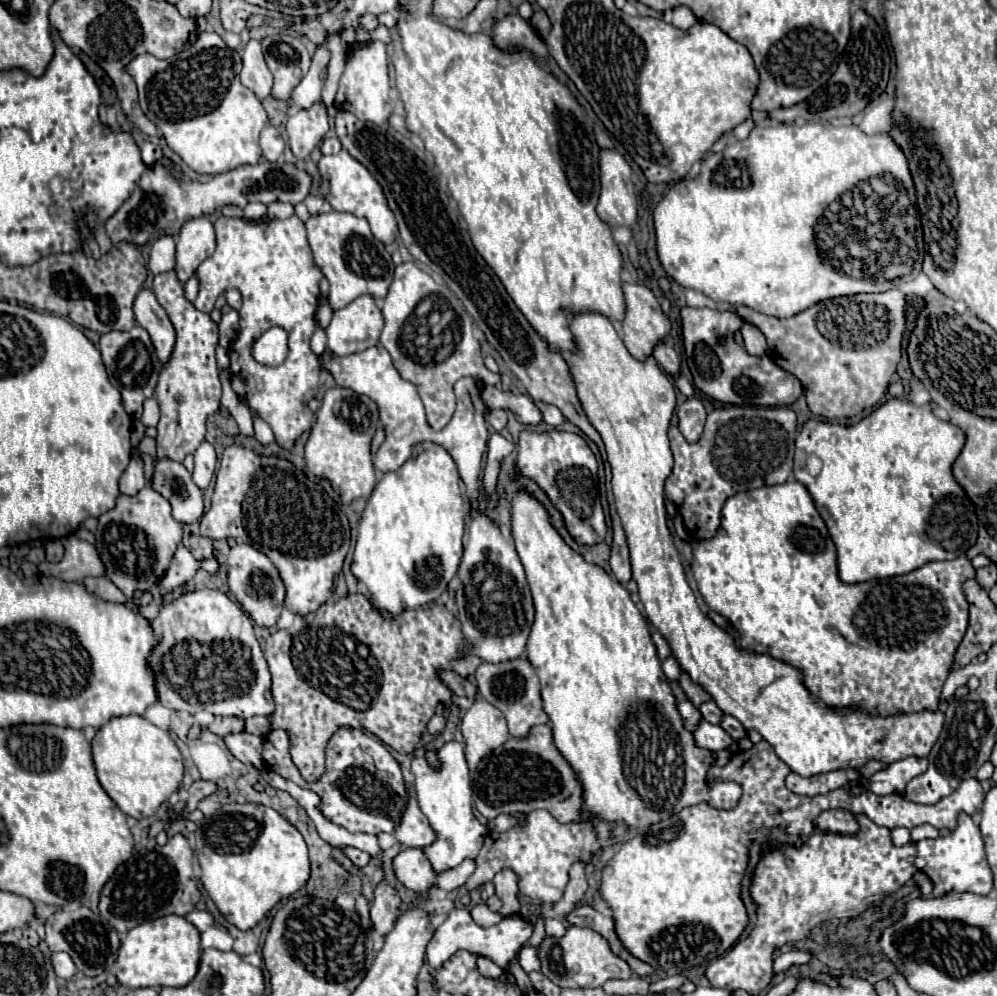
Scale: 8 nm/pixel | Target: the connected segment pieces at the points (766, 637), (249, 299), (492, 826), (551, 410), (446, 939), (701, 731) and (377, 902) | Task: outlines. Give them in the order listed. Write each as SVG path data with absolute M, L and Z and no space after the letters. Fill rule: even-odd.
M787 481L783 485L773 485L773 487L761 487L745 493L737 493L727 499L721 511L721 529L713 539L697 541L693 543L693 577L697 581L697 589L703 595L705 603L719 615L731 621L731 625L737 629L741 647L745 651L753 653L763 653L773 659L781 659L795 669L803 673L805 685L813 697L819 697L825 705L835 707L835 709L849 709L849 711L867 711L871 715L879 717L891 717L897 713L915 713L921 709L937 709L937 699L943 689L943 683L949 675L951 663L955 649L959 647L965 629L967 629L967 619L969 619L969 603L963 593L963 581L975 577L975 569L967 557L957 557L953 561L933 561L917 571L911 571L907 575L897 575L889 579L875 579L875 581L865 581L865 583L843 583L839 579L837 571L837 549L833 539L829 537L829 531L825 527L825 521L815 509L815 503L809 495L809 491L799 483L799 481Z
M221 215L215 221L215 235L217 235L215 253L197 267L199 295L193 305L201 309L201 297L215 297L215 293L223 293L229 287L241 291L243 305L239 309L239 330L236 340L229 349L231 387L249 409L255 409L259 417L271 425L277 443L291 447L295 439L311 427L313 415L309 413L305 403L317 395L319 379L321 379L319 359L309 349L309 341L317 329L315 311L317 311L317 299L319 299L319 281L323 275L313 265L307 237L305 237L305 223L297 215L291 215L287 219L265 219L265 221L247 221L241 217ZM271 327L281 327L289 333L289 355L285 363L277 367L257 363L251 353L253 341L257 341Z
M499 815L495 821L491 821L487 827L489 827L489 831L499 831L499 833L503 833L503 831L507 831L507 829L511 829L517 821L521 819L521 815L515 815L515 817L511 817L511 815Z
M547 405L545 409L543 409L543 421L547 423L547 425L551 425L551 427L557 427L561 421L563 421L565 417L561 415L561 411L557 409L557 407L553 407L553 405Z
M455 907L447 919L437 927L437 933L433 933L429 945L427 945L427 957L451 957L451 953L455 953L457 949L467 949L475 955L483 955L493 959L493 963L497 963L503 971L509 973L509 963L515 961L517 951L523 947L523 943L527 943L533 935L533 925L523 919L521 915L515 917L505 917L499 925L491 927L491 929L483 929L479 927L469 911L465 907Z
M705 719L699 721L697 729L693 731L693 737L695 737L695 745L699 745L701 749L709 749L709 751L727 749L733 741L719 725L713 725Z
M381 881L375 889L375 899L371 905L371 919L375 925L375 931L387 935L393 929L393 919L401 909L401 897L393 885L387 881Z

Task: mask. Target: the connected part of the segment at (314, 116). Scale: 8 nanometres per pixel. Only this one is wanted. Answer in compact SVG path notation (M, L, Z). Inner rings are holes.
M321 101L311 109L301 109L295 115L291 115L287 121L287 135L293 155L299 159L309 157L327 131L329 131L327 109Z

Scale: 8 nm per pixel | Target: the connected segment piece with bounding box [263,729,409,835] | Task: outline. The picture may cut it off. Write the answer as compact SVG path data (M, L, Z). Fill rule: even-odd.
M273 729L263 743L265 763L281 777L297 783L299 787L311 789L321 797L321 813L335 825L345 827L347 831L363 831L371 835L393 833L399 827L403 809L407 807L407 785L401 773L399 763L387 751L387 747L375 737L367 735L361 729L339 729L327 743L327 771L325 775L309 783L305 781L289 755L289 739L283 729Z

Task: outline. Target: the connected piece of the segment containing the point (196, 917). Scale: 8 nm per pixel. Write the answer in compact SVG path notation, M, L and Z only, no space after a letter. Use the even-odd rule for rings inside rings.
M193 911L193 913L187 915L187 919L189 919L201 933L203 933L207 927L213 925L213 917L211 917L207 911Z

